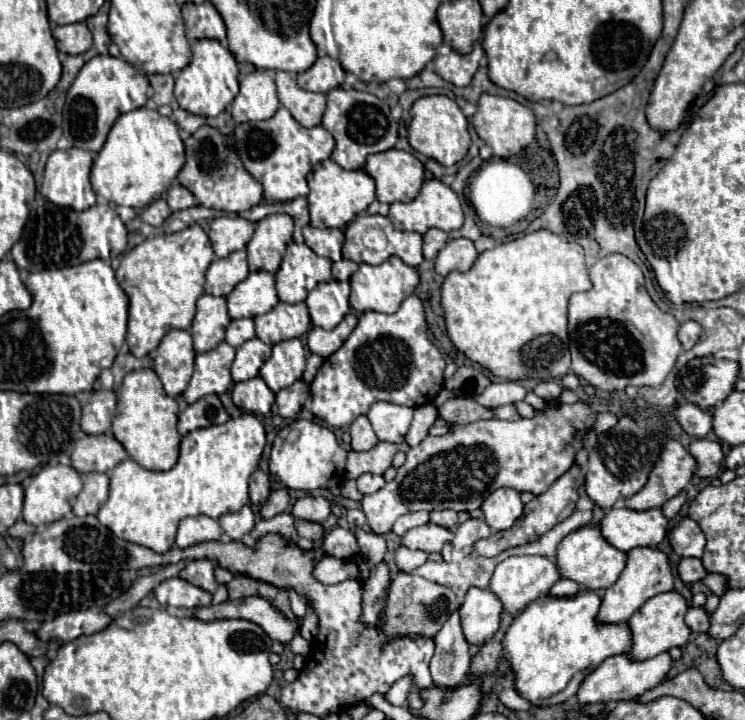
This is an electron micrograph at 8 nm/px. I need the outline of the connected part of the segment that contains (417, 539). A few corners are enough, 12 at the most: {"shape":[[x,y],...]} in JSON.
{"shape":[[432,522],[408,530],[400,544],[440,552],[452,540],[448,528]]}

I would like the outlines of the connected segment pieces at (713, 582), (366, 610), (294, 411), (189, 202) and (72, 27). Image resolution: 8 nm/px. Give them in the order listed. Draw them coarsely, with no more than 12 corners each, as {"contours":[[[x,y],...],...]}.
{"contours":[[[708,574],[704,584],[716,596],[726,592],[726,578],[720,574]],[[380,562],[364,582],[364,626],[378,622],[390,586],[388,566]],[[302,380],[276,394],[278,414],[294,418],[302,410],[306,384]],[[174,182],[166,200],[176,210],[196,206],[196,198],[190,190]],[[84,22],[56,26],[56,46],[64,54],[82,54],[92,46]]]}

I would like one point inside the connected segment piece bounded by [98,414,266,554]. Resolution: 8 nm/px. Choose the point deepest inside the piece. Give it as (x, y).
(211, 476)

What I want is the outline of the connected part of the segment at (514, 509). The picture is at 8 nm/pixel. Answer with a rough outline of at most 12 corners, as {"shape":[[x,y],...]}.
{"shape":[[512,488],[494,490],[482,504],[494,530],[508,530],[524,512]]}

